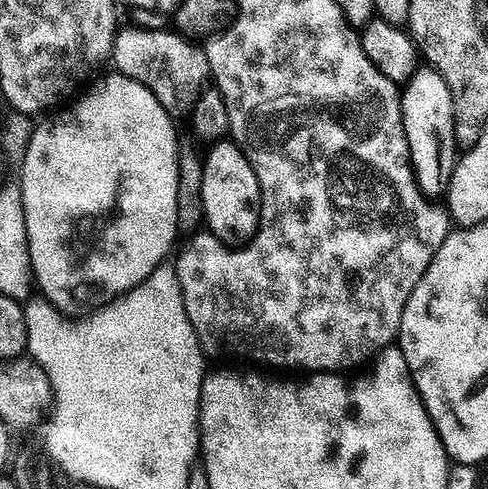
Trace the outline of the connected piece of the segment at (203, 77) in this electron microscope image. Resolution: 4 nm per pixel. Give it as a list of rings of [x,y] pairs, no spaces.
[[[128,28],[120,29],[115,36],[111,49],[110,61],[115,62],[114,69],[120,74],[129,76],[149,88],[153,96],[172,116],[190,115],[204,90],[208,89],[211,69],[207,59],[207,51],[202,45],[190,38],[184,38],[174,29],[159,31]]]

